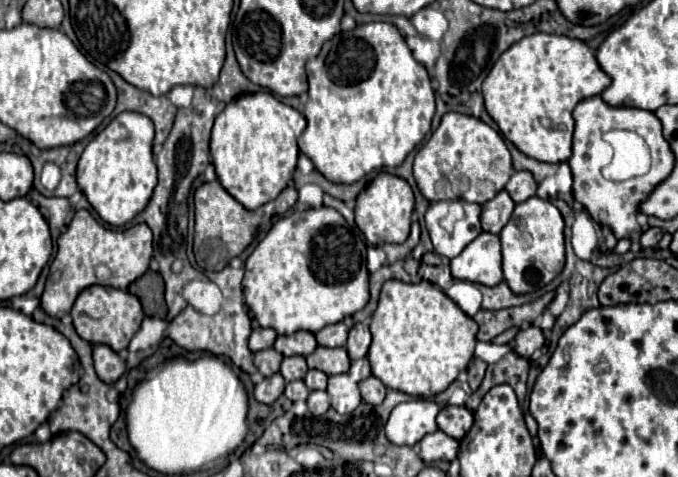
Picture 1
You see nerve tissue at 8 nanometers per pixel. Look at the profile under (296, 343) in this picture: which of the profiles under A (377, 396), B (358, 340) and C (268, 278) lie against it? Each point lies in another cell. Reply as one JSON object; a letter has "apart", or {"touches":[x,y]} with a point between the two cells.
{"A":"apart","B":"apart","C":{"touches":[298,330]}}

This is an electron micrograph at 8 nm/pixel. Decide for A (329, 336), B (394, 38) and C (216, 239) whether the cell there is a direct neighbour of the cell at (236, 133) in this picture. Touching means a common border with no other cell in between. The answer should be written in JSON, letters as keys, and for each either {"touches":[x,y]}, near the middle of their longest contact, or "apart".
{"A":"apart","B":{"touches":[302,132]},"C":{"touches":[241,203]}}

